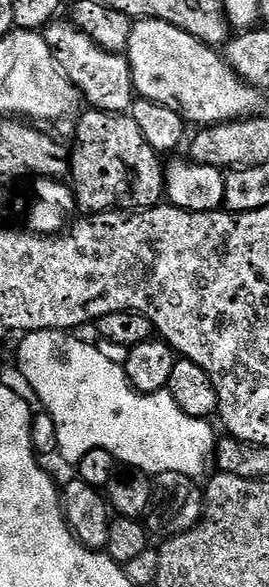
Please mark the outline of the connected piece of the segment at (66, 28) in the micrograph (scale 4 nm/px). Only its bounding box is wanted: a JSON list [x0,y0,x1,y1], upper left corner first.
[42,19,135,112]

